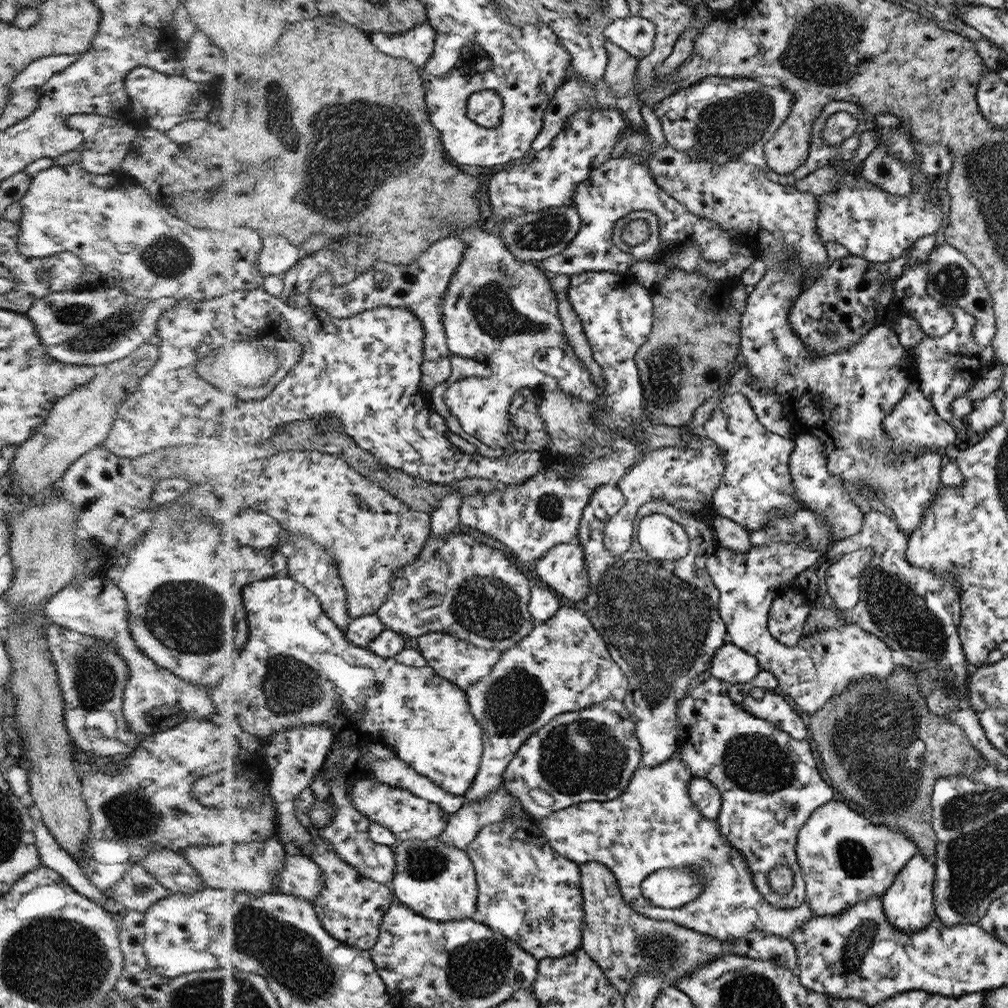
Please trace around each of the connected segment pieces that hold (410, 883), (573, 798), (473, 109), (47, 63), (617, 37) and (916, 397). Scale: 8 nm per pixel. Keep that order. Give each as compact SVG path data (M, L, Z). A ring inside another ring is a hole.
M441 837L432 840L408 840L396 846L398 871L392 883L398 901L418 914L436 921L472 919L476 912L476 872L469 851L452 847Z
M608 699L589 706L587 709L562 713L547 725L536 730L507 764L506 772L503 774L503 787L520 800L528 813L536 819L542 819L555 811L567 809L578 803L606 802L622 796L636 769L642 766L642 756L642 744L638 739L638 724L634 716L624 702L618 699ZM534 788L548 792L554 798L554 804L548 807L538 805L530 796L530 790Z
M496 91L474 93L468 103L468 115L480 126L495 128L501 124L504 113L503 101Z
M77 54L50 55L33 60L28 66L17 74L15 79L8 85L12 93L24 92L28 88L42 86L53 74L62 72L79 57Z
M640 16L617 18L604 28L603 33L608 42L617 44L638 60L651 53L655 35L656 25Z
M912 382L908 385L906 396L902 398L899 407L892 411L884 420L884 431L892 439L893 450L924 450L945 451L953 447L957 440L957 433L960 432L954 422L948 422L935 410L934 404L924 396L920 390L919 382Z

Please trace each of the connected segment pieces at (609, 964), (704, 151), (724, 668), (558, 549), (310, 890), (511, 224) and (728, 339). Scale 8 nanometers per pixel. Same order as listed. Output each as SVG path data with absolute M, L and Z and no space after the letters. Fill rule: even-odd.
M592 862L580 865L583 878L584 926L581 948L603 970L604 977L616 988L616 992L625 996L632 988L638 973L648 971L650 976L658 976L663 987L671 987L677 979L688 978L700 965L715 961L726 954L726 944L718 938L700 934L688 927L678 926L674 922L656 921L632 909L632 904L624 900L620 893L619 882L608 866Z
M711 76L675 91L658 102L654 112L660 121L667 144L674 146L676 150L684 151L694 162L708 160L716 164L726 164L742 160L744 164L752 163L763 170L767 176L769 167L766 167L766 144L790 116L795 100L795 95L787 90L787 87L767 86L756 79Z
M726 642L715 652L708 670L714 678L731 685L750 682L758 676L762 667L759 659L748 654L743 648Z
M575 540L557 544L555 548L549 550L544 558L537 561L536 572L547 586L560 597L568 598L581 605L591 592L590 576L587 574L586 555L583 547Z
M305 853L301 856L288 855L286 861L286 868L282 868L280 878L276 880L278 887L284 893L300 895L315 902L326 886L322 866Z
M556 206L544 208L539 212L527 212L511 220L491 220L487 227L492 227L494 233L501 234L505 245L512 250L516 259L524 262L544 262L545 259L560 254L571 244L576 233L582 228L582 218L576 207Z
M672 270L652 288L653 323L647 341L635 351L635 364L640 370L644 388L643 413L658 425L689 425L694 411L711 399L732 372L734 360L741 352L740 314L730 305L730 291L725 280L713 281L703 274Z

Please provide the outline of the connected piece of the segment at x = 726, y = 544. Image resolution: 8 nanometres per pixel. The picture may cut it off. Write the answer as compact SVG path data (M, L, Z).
M720 515L708 519L707 523L718 539L720 547L729 548L735 552L746 552L753 547L749 531L741 524Z

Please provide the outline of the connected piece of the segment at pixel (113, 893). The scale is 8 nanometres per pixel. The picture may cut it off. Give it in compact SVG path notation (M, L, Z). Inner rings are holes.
M134 864L106 896L116 902L116 911L145 914L154 902L171 894L172 892L152 879L152 875L148 874L142 864Z

